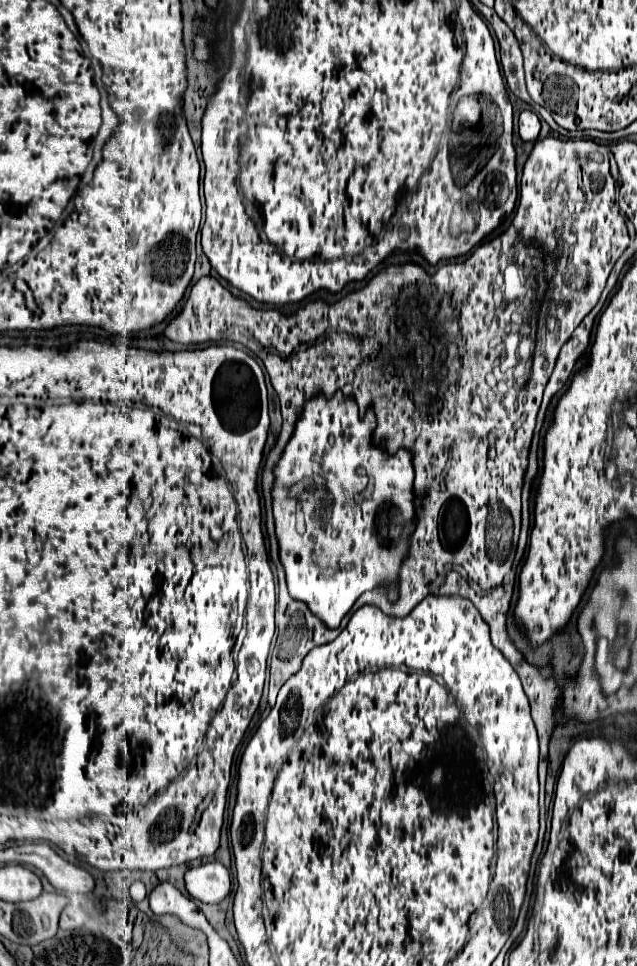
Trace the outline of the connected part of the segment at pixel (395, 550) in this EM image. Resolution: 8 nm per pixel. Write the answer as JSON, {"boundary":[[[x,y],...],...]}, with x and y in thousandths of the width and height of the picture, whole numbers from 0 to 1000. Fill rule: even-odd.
{"boundary":[[[526,407],[526,411],[513,415],[507,409],[498,409],[479,417],[463,448],[432,483],[435,498],[429,504],[429,533],[454,614],[460,620],[482,624],[485,630],[520,651],[532,649],[535,641],[573,612],[623,599],[626,585],[639,575],[639,558],[651,548],[645,469],[630,465],[611,473],[601,461],[579,461],[586,444],[586,425],[576,425],[567,436],[554,413]],[[457,504],[473,504],[476,508],[466,514],[454,514]]]}

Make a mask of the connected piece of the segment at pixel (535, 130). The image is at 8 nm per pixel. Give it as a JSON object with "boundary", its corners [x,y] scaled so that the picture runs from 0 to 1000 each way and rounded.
{"boundary":[[[818,115],[815,119],[815,140],[821,146],[840,146],[846,142],[846,121],[837,115]]]}

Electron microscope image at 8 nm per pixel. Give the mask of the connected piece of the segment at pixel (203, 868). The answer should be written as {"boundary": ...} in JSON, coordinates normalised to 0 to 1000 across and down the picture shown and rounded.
{"boundary":[[[331,891],[294,900],[290,920],[300,931],[316,935],[347,935],[363,922],[363,908],[356,898],[350,898],[344,891]]]}

